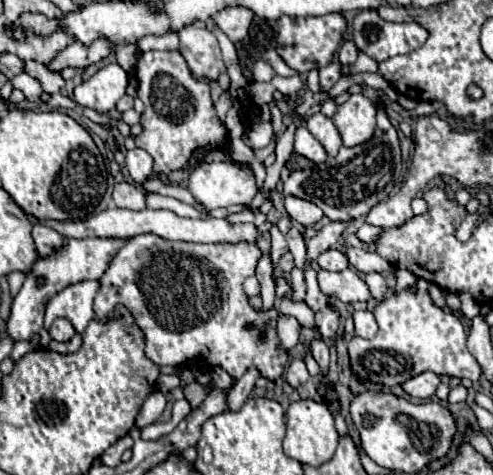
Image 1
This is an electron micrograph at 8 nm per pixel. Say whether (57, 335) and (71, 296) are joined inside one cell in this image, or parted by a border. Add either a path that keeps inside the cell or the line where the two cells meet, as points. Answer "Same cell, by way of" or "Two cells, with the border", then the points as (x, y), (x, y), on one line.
Two cells, with the border (49, 331), (52, 323), (56, 319), (62, 318), (70, 321), (72, 327), (76, 330), (76, 334)

